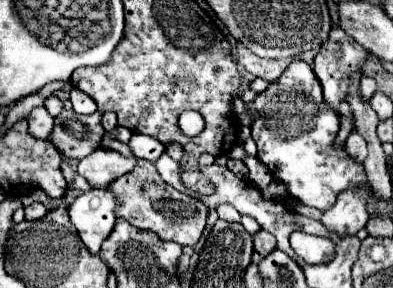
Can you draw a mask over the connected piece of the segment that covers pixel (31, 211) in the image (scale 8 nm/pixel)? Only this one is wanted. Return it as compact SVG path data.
M32 203L32 205L24 207L24 211L26 211L26 219L28 219L28 221L42 219L42 217L48 213L48 209L46 209L42 203Z

